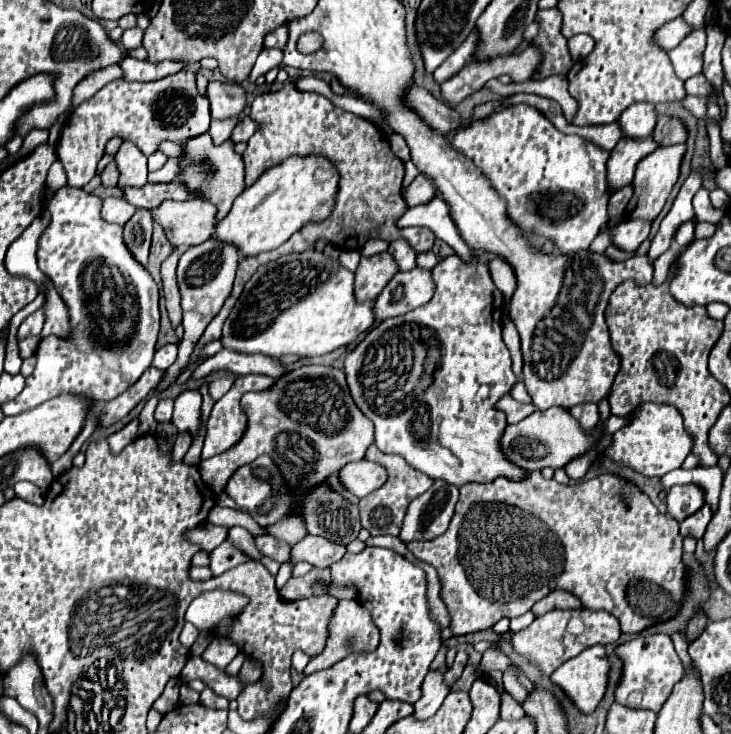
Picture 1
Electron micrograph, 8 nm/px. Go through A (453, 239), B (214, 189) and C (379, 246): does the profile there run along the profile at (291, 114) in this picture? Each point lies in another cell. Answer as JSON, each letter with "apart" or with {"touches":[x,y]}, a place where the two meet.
{"A":{"touches":[414,226]},"B":{"touches":[244,170]},"C":{"touches":[375,238]}}

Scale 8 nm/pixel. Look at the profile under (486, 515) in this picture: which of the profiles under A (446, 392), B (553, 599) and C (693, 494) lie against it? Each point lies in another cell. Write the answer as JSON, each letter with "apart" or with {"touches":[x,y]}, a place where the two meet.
{"A":{"touches":[494,478]},"B":{"touches":[558,589]},"C":{"touches":[673,517]}}

